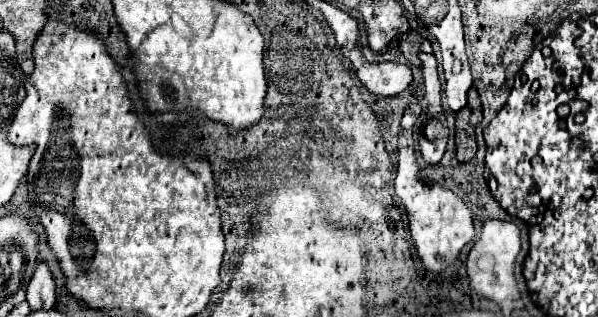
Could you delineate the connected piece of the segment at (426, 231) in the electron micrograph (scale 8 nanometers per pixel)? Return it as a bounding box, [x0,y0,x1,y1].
[395,102,475,274]

